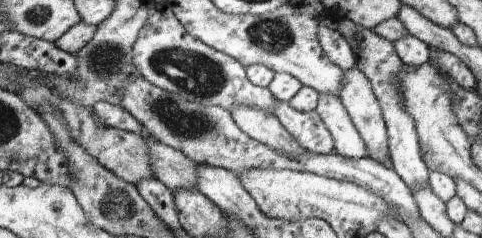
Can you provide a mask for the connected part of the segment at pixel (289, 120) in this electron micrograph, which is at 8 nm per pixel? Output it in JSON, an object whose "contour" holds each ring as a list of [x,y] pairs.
{"contour":[[[279,100],[274,105],[277,107],[274,116],[284,124],[285,129],[288,129],[307,152],[319,155],[334,152],[335,141],[328,127],[321,121],[320,113],[316,110],[311,113],[301,113],[293,109],[289,102]]]}

